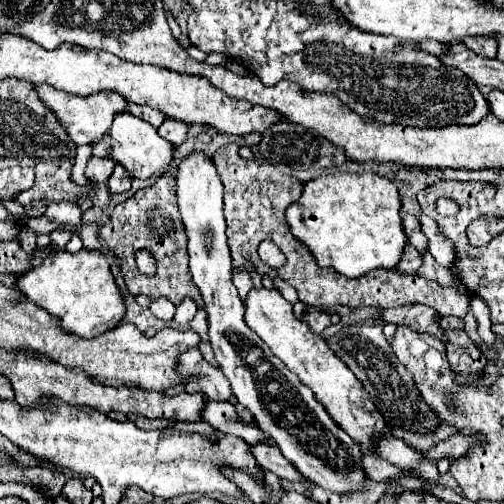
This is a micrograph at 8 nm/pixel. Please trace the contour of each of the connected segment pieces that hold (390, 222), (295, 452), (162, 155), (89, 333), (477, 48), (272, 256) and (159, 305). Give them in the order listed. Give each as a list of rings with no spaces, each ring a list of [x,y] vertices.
[[[374,172],[364,174],[326,174],[304,184],[304,192],[298,202],[286,208],[286,222],[294,238],[298,238],[314,256],[320,268],[334,268],[348,278],[360,278],[374,268],[396,268],[402,256],[402,248],[408,242],[400,220],[400,194],[396,186]]]
[[[190,152],[178,166],[176,184],[178,208],[188,234],[190,272],[194,276],[194,284],[204,296],[210,342],[234,396],[252,412],[258,428],[276,442],[282,454],[304,478],[338,494],[360,490],[366,478],[360,448],[344,430],[328,420],[328,412],[316,402],[314,394],[300,384],[282,360],[276,360],[260,336],[256,336],[256,332],[252,332],[244,322],[244,304],[232,282],[232,258],[226,244],[226,222],[222,214],[224,186],[212,158],[204,152]]]
[[[120,112],[116,120],[112,120],[112,128],[108,136],[104,136],[98,142],[92,142],[92,156],[96,158],[112,158],[118,164],[122,164],[130,176],[134,178],[150,178],[154,172],[166,170],[168,164],[172,162],[172,150],[174,146],[164,140],[156,128],[152,128],[148,122],[132,116],[130,112]]]
[[[82,248],[76,254],[70,254],[66,250],[54,252],[52,256],[44,258],[44,264],[40,264],[40,268],[32,268],[24,276],[20,276],[16,280],[16,288],[28,300],[58,318],[58,326],[64,332],[82,338],[92,338],[114,328],[122,322],[126,312],[122,294],[110,272],[110,264],[98,250]]]
[[[474,36],[474,38],[464,38],[464,44],[466,48],[470,48],[472,52],[476,52],[478,56],[484,56],[484,58],[496,58],[496,50],[498,50],[498,42],[496,38],[492,36]]]
[[[264,240],[258,248],[258,254],[264,264],[272,268],[280,268],[286,263],[286,257],[270,240]]]
[[[160,298],[160,300],[154,300],[154,302],[150,304],[150,312],[152,312],[156,318],[160,318],[160,320],[170,322],[170,320],[174,318],[176,306],[174,306],[174,304],[170,304],[170,300]]]

